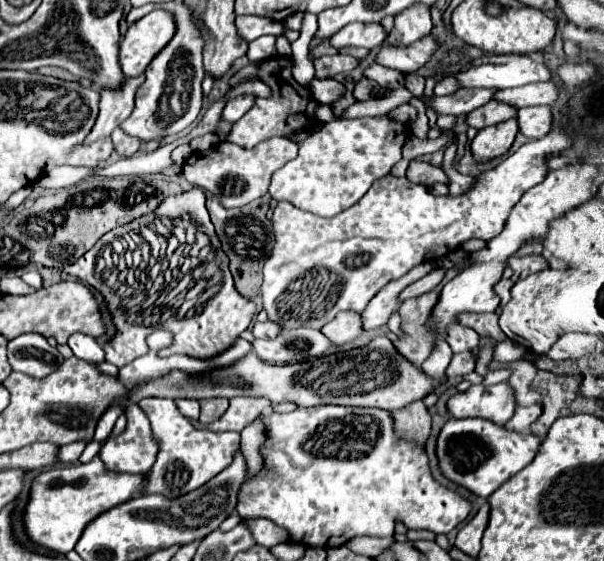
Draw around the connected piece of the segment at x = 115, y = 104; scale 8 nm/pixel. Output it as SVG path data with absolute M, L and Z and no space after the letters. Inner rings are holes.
M144 74L138 78L126 78L126 84L120 90L100 92L100 112L86 142L96 142L100 138L112 136L112 132L132 114L134 94L142 82L144 82Z

